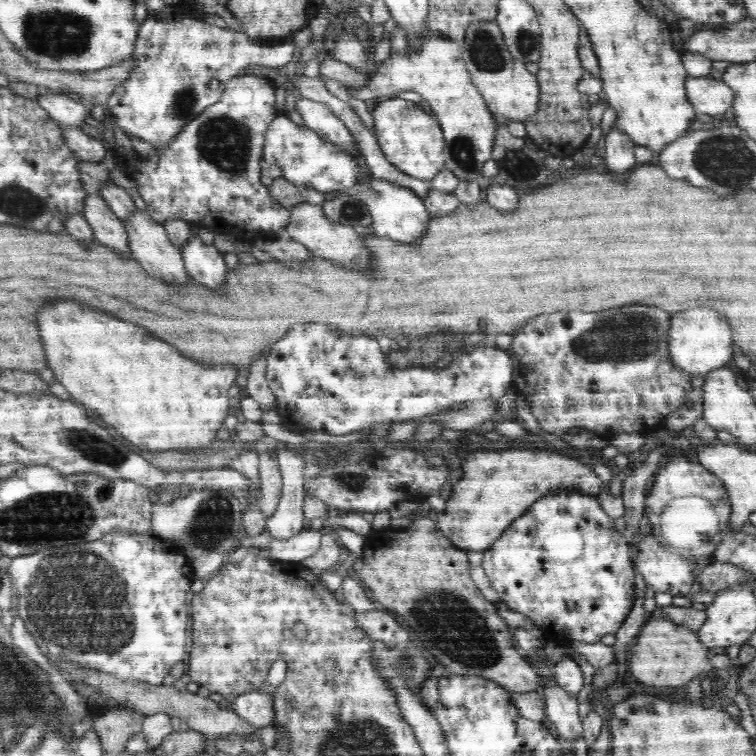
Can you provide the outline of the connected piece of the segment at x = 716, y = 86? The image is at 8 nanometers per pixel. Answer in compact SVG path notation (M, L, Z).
M710 76L689 77L685 82L688 92L688 103L696 109L696 113L724 115L733 106L735 93L722 80L714 80Z

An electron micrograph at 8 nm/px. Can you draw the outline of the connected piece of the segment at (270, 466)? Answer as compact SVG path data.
M274 452L259 454L260 473L260 510L269 517L275 513L278 503L282 499L283 478Z

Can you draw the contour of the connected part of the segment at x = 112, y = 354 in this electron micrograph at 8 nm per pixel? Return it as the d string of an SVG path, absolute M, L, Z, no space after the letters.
M76 302L48 304L38 314L40 336L46 342L48 366L56 381L62 383L72 400L87 409L95 410L98 416L113 426L128 442L146 452L166 450L196 450L208 448L212 442L224 436L222 422L230 414L228 389L238 376L234 366L202 368L190 358L178 354L168 342L152 338L144 328L130 322L112 318L104 312L82 308Z

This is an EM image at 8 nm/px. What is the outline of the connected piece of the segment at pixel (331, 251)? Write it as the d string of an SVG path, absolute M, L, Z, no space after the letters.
M304 202L290 210L288 224L283 230L283 234L287 238L301 242L315 258L334 260L340 266L350 266L350 268L364 268L366 266L366 258L370 258L371 254L363 244L364 231L352 226L352 224L330 221L324 215L320 205L314 206L314 204Z

